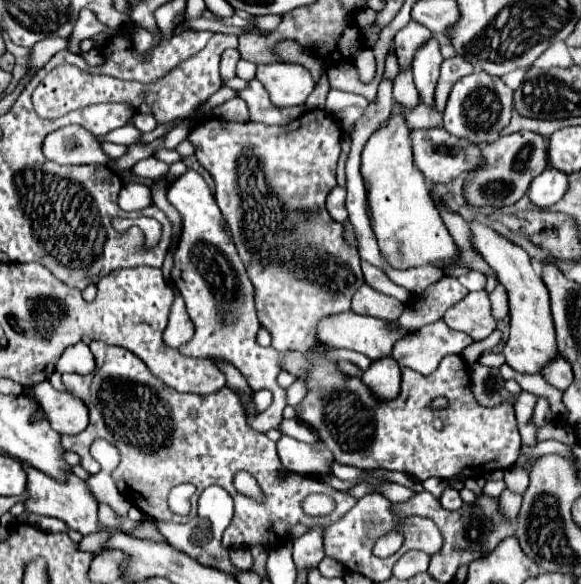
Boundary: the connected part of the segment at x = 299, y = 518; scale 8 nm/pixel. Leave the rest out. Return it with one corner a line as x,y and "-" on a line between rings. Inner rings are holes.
91,342
91,350
93,356
97,360
97,368
93,374
89,376
81,376
81,374
62,374
62,382
67,388
67,392
71,392
73,396
81,398
87,406
89,406
89,428
85,428
79,436
63,436
61,444
63,448
79,454
81,458
81,466
91,472
97,474
99,472
99,464
97,460
89,454
91,444
97,438
103,438
111,444
117,446
119,454
121,454
121,462
119,466
111,472
117,490
121,490
121,496
125,496
131,504
143,508
143,514
153,518
153,520
171,520
171,522
189,522
195,518
197,512
197,500
201,492
211,486
217,484
221,488
225,488
233,502
235,502
235,516
233,522
229,524
229,528
223,534
223,548
233,548
233,546
241,546
241,548
253,548
253,546
269,546
269,548
279,548
283,544
289,542
289,528
303,524
303,526
311,526
311,524
323,524
329,526
331,522
337,522
353,504
355,498
351,498
345,492
333,490
327,482
317,480
317,478
303,478
301,474
295,474
293,480
285,480
281,482
279,474
283,464
279,462
277,450
275,450
275,442
271,442
267,438
267,434
253,430
247,424
247,418
243,414
241,402
237,398
237,394
231,388
221,388
215,394
209,396
195,396
195,394
179,394
175,390
171,390
169,386
165,386
159,378
155,378
153,374
149,374
147,366
129,350
119,348
119,346
109,346
103,342
-
237,470
247,470
251,472
251,476
259,482
259,486
265,492
265,502
257,504
251,498
245,498
241,494
235,492
233,488
233,476
-
183,482
191,482
195,484
196,492
192,496
191,509
187,515
181,516
173,514
167,506
167,494
173,486
183,484
-
309,494
327,494
335,500
335,510
331,514
325,516
309,516
303,512
303,500

